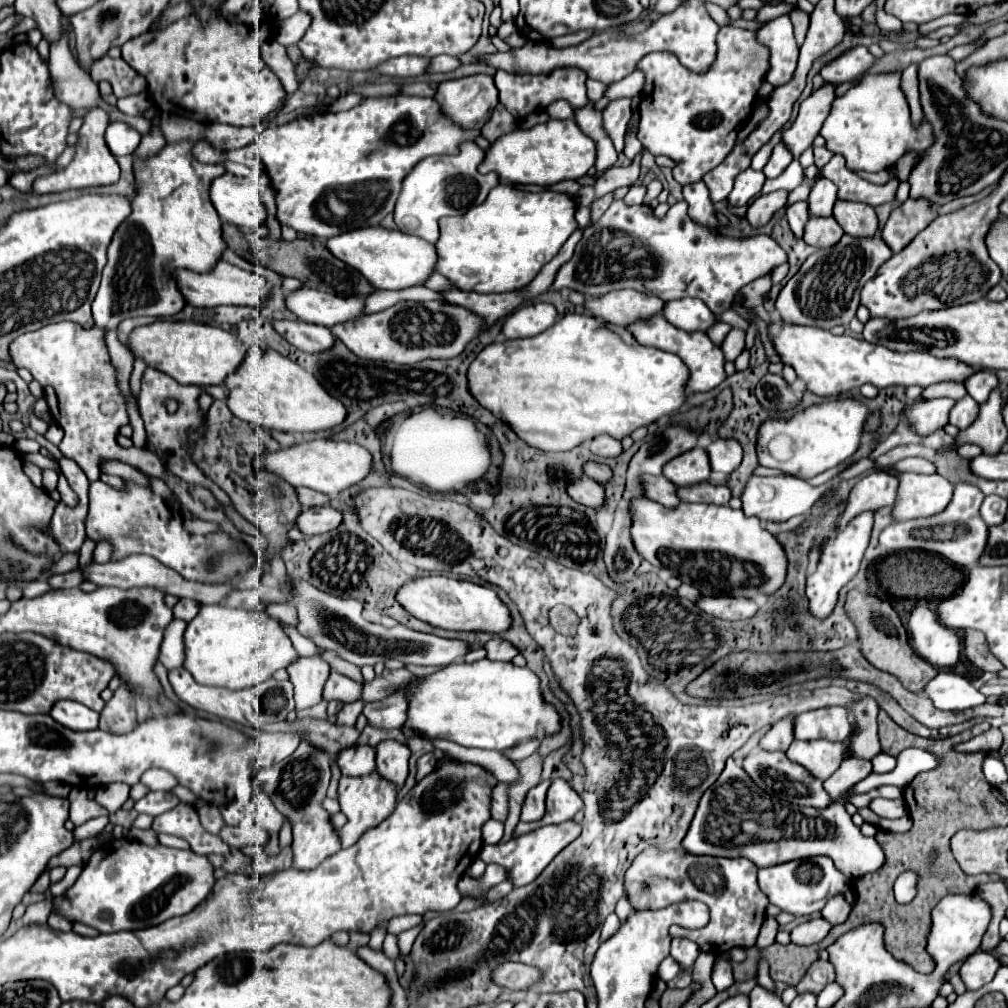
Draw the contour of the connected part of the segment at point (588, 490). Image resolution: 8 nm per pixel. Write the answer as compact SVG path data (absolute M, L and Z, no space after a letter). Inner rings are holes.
M580 477L580 479L574 479L570 481L568 485L568 493L574 501L586 505L586 507L592 507L592 509L598 509L598 507L604 507L606 505L606 493L604 493L604 487L600 483L596 483L594 479L590 477Z

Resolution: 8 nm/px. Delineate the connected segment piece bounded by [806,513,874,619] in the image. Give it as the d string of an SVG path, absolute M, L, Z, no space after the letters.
M860 513L858 517L854 517L854 521L850 521L850 525L846 525L846 529L842 529L822 551L822 557L818 561L818 567L814 571L814 575L808 577L806 581L806 595L810 601L810 613L818 619L822 617L830 617L834 603L838 603L838 593L840 589L858 573L862 555L868 547L870 541L870 531L872 531L872 517L874 513Z

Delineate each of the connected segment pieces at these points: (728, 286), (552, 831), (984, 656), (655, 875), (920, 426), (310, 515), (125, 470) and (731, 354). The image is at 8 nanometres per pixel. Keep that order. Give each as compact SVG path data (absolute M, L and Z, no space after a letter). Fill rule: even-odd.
M614 199L600 221L584 229L582 241L576 245L574 257L564 263L552 283L554 291L572 289L586 297L602 297L614 289L636 289L660 297L662 301L676 301L686 297L702 299L714 315L722 315L732 307L736 293L750 281L766 275L776 265L786 261L786 253L770 235L754 235L750 239L730 239L712 235L708 229L692 223L686 201L674 203L664 217L656 217L650 205L626 205L624 199Z
M566 821L560 825L548 825L548 827L540 827L536 831L524 833L508 843L498 843L498 845L482 845L482 849L478 853L478 858L484 863L498 863L502 867L508 869L510 873L510 881L514 883L514 887L522 887L532 883L544 869L546 865L566 847L570 845L582 831L582 825L576 821Z
M964 631L964 653L966 657L978 667L978 669L984 669L984 671L1002 671L1004 665L1002 661L998 661L992 653L990 653L990 647L986 645L986 639L982 637L982 633L978 631Z
M648 849L644 851L636 863L626 873L626 893L632 901L634 909L662 909L670 907L676 901L702 901L710 907L710 923L702 929L686 929L680 925L670 927L672 937L686 937L698 943L700 951L708 951L714 955L720 955L724 951L730 951L734 947L754 947L760 927L766 919L766 907L770 905L768 897L762 893L758 879L756 879L758 867L744 857L738 859L726 859L726 857L708 857L708 855L692 855L684 849L674 851L658 851Z
M940 397L940 399L928 399L928 401L916 401L912 405L906 405L900 413L900 417L910 425L910 429L916 435L932 435L938 429L944 429L948 425L950 409L954 407L954 399Z
M330 505L306 509L298 517L298 529L304 535L322 535L336 529L342 523L342 513Z
M104 459L100 463L100 469L102 473L108 473L108 475L118 475L118 477L124 477L124 479L132 479L140 485L148 485L148 479L138 471L134 469L132 465L126 465L126 463L120 463L120 461L114 461L114 459Z
M734 327L734 329L726 335L726 339L724 339L724 343L722 343L724 357L726 357L728 361L734 361L734 359L744 351L744 345L746 345L746 331Z

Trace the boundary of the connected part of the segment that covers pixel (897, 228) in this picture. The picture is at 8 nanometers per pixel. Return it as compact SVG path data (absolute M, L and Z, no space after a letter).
M908 199L898 209L892 211L886 227L882 229L882 239L886 245L898 253L902 251L922 229L926 229L932 219L936 217L936 211L930 209L930 203L924 199Z

